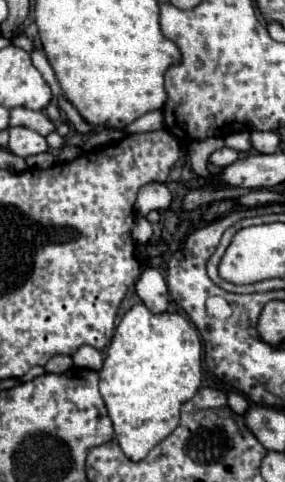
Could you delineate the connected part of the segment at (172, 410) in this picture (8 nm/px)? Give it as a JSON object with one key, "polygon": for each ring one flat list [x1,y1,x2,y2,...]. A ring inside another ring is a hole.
{"polygon":[[144,304,132,306,120,320,114,338,108,346,104,366,100,370,100,394,106,402,108,416,114,422,114,434,122,452,138,462,148,456,148,452,158,446,180,420,180,408,190,400,202,382,202,342,198,330,180,312,152,314]]}

